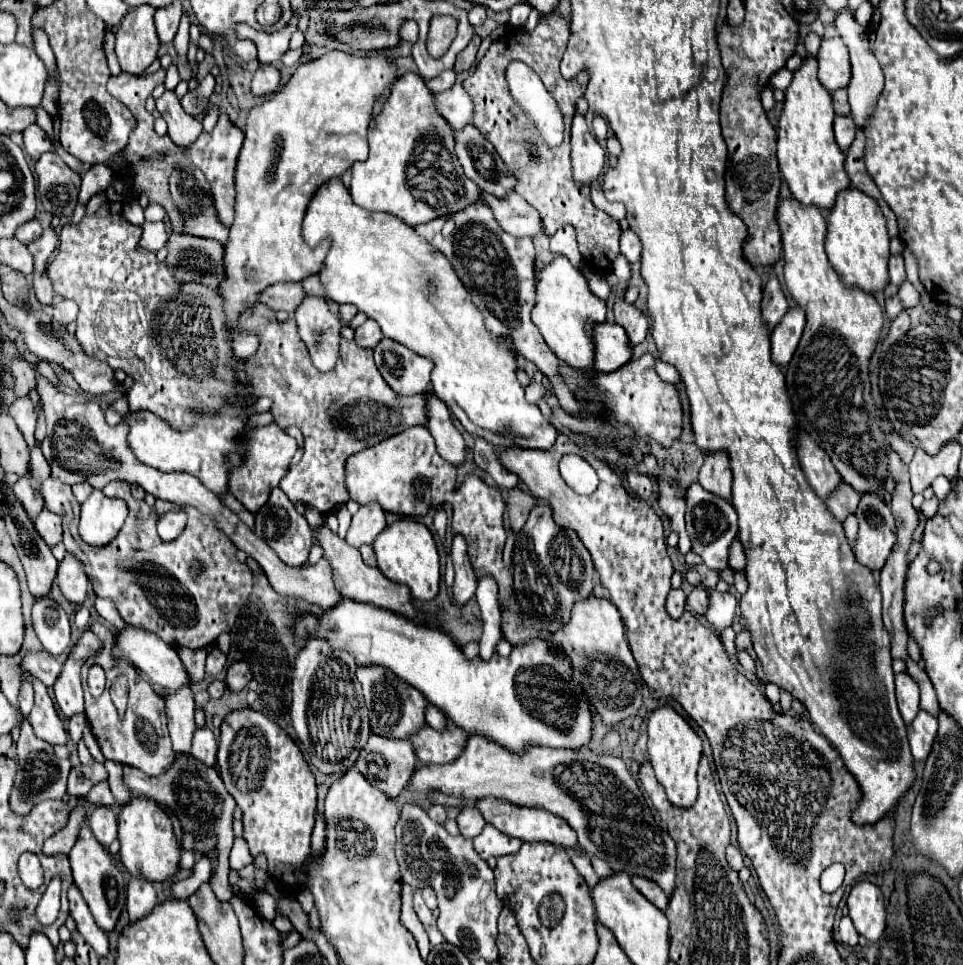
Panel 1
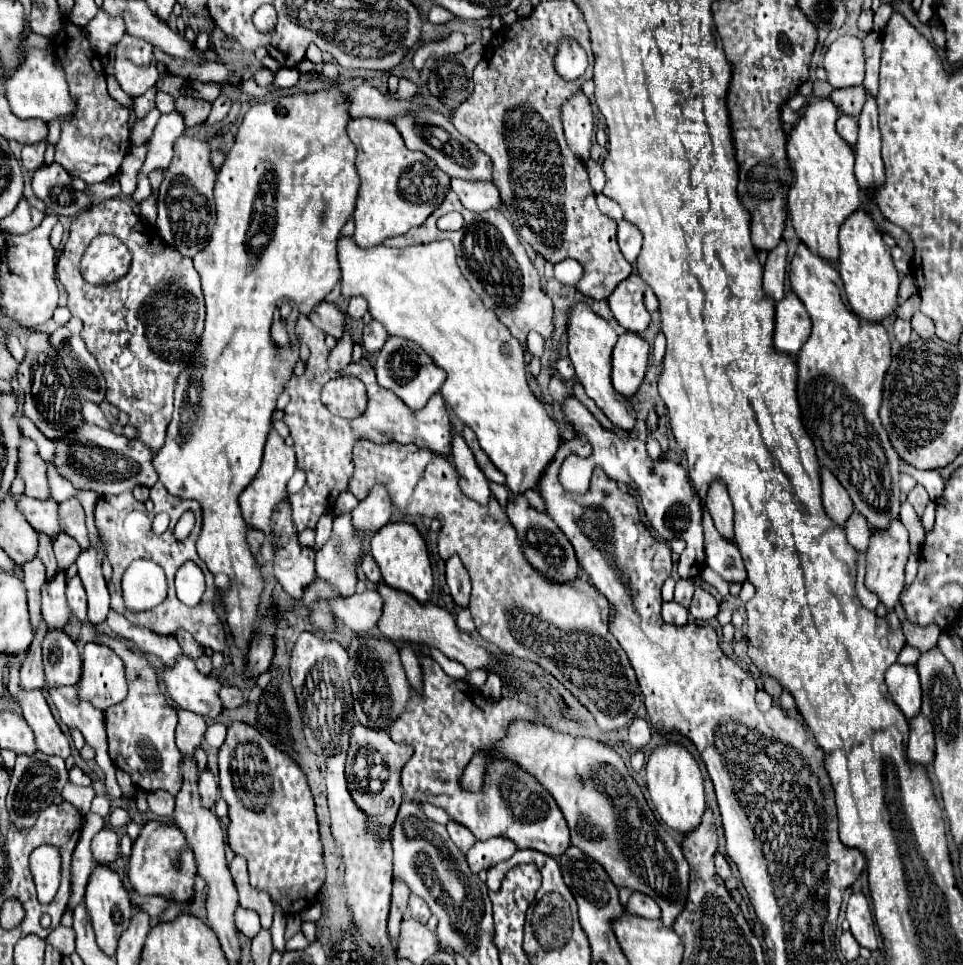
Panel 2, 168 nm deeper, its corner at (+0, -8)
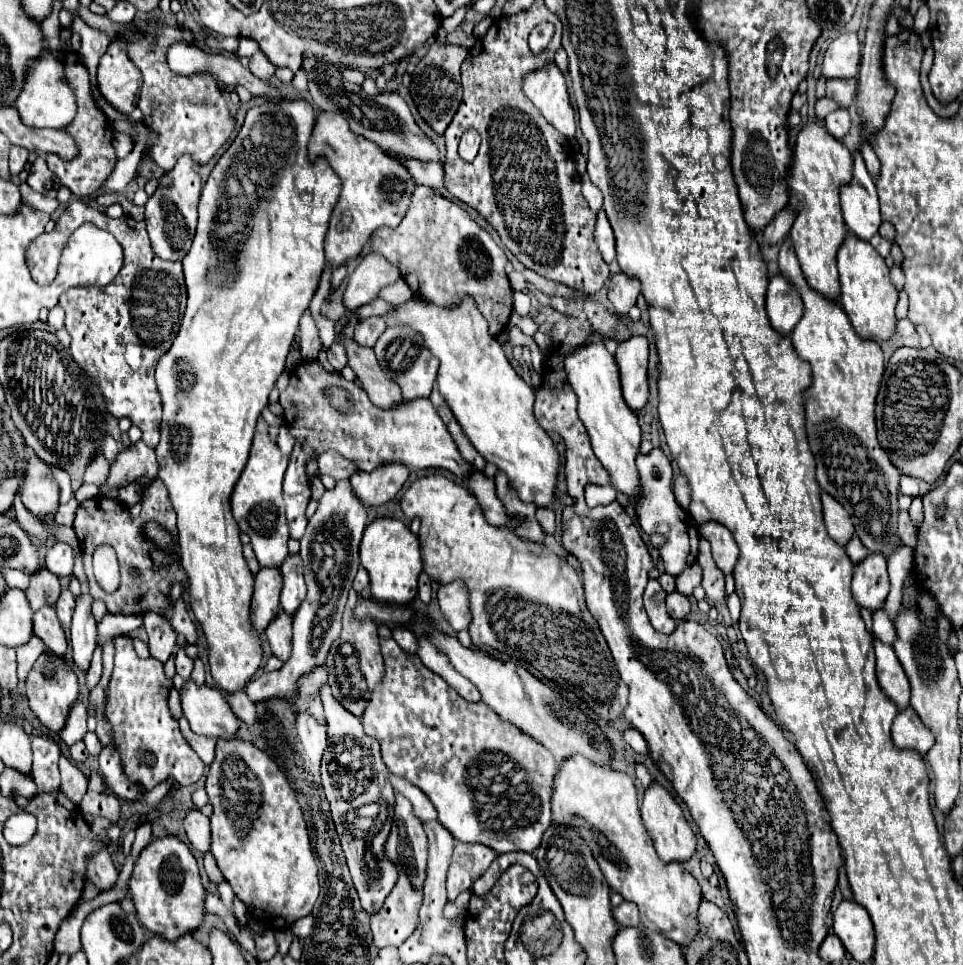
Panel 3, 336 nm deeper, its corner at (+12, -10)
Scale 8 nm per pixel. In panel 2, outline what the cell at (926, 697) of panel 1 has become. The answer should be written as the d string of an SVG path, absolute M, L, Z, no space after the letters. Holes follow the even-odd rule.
M897 519L897 523L893 523L893 527L889 527L889 531L875 531L871 535L869 547L867 547L867 575L865 575L865 585L869 591L873 591L881 603L885 603L887 611L891 611L897 601L899 601L899 593L903 591L905 585L905 565L907 565L907 557L909 557L909 537L907 537L907 529L905 525Z

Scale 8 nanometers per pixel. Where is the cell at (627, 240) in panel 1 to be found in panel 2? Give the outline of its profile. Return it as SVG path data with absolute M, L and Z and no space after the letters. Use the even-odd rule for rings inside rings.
M621 219L617 223L617 243L619 243L623 257L629 263L635 263L635 259L641 251L641 241L643 241L643 235L637 227L633 227L633 223L629 223L625 219Z

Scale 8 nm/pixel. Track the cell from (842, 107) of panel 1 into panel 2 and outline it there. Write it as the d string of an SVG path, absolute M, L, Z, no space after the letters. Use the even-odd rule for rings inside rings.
M863 85L847 87L847 89L833 89L831 93L831 101L839 107L839 111L853 117L859 117L865 97L867 97L867 91Z

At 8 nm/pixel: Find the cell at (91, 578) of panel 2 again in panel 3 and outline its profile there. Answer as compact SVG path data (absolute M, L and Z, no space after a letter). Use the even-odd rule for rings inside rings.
M83 593L77 597L77 607L73 613L73 623L71 623L71 649L73 649L73 659L75 663L87 671L91 663L91 655L97 647L95 641L95 617L91 613L91 603L93 597L89 593Z

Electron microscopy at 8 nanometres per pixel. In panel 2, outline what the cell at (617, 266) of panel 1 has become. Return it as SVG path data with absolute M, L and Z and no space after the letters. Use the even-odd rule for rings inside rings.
M633 273L625 281L621 281L615 287L613 295L609 297L609 307L613 311L613 317L623 329L631 333L647 331L651 321L651 315L643 303L645 289L647 289L647 283Z

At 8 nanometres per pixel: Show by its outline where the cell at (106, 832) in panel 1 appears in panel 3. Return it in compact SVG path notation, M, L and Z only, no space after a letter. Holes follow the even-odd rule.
M101 847L97 855L89 857L85 877L89 883L93 883L99 889L109 889L117 881L117 869L113 865L113 859L109 855L107 847Z

